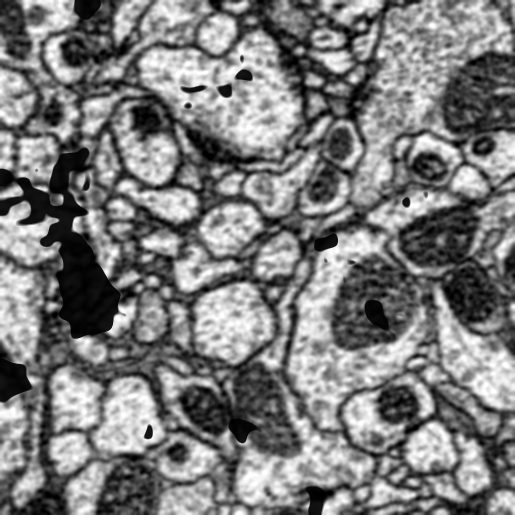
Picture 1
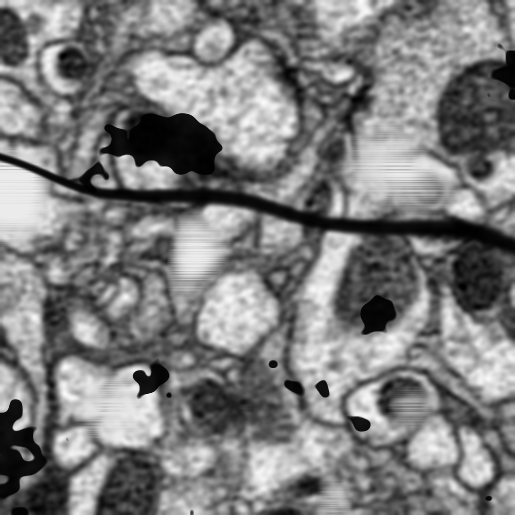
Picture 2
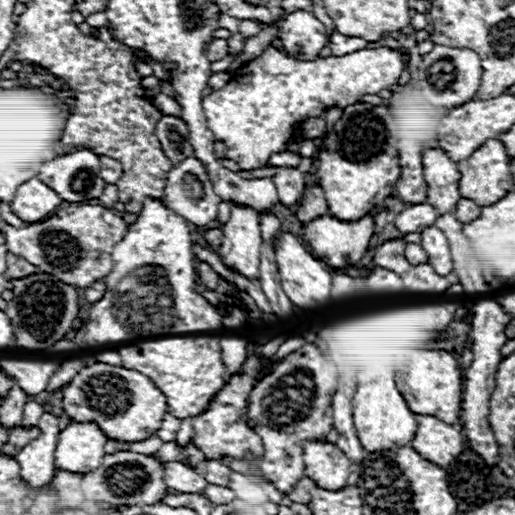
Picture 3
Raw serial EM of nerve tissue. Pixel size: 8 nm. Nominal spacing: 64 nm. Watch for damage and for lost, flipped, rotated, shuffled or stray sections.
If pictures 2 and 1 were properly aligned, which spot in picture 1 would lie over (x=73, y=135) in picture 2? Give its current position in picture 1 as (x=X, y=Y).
(x=76, y=125)

